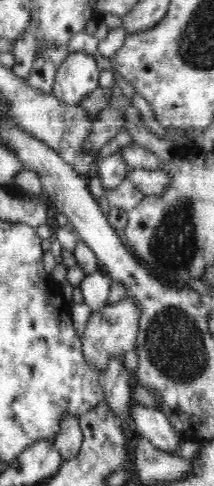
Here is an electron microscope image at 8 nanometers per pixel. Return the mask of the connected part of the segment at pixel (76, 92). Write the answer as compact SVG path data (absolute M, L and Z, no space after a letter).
M72 52L57 69L53 93L58 101L81 107L81 101L99 86L99 73L97 60L92 55Z

